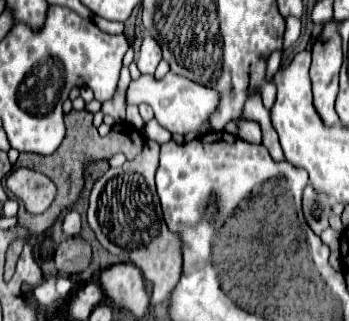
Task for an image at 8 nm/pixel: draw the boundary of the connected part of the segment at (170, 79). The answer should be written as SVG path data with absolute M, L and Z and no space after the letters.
M168 72L162 80L154 80L154 76L140 76L138 80L132 80L128 90L126 90L126 104L128 104L128 118L126 122L132 124L134 128L138 128L138 132L144 136L144 122L138 114L138 104L150 104L154 110L156 120L160 122L160 126L164 126L166 130L170 130L172 134L196 134L202 136L202 128L204 124L210 122L212 112L216 112L218 104L220 104L220 92L216 92L214 88L202 88L202 84L196 84L188 78L182 78L174 72Z

